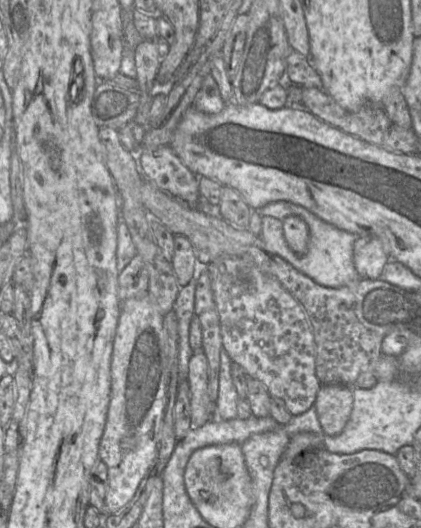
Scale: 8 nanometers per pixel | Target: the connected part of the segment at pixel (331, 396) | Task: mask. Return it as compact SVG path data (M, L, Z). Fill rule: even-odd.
M324 384L315 401L317 416L324 432L337 436L346 427L354 404L353 387L346 384Z

